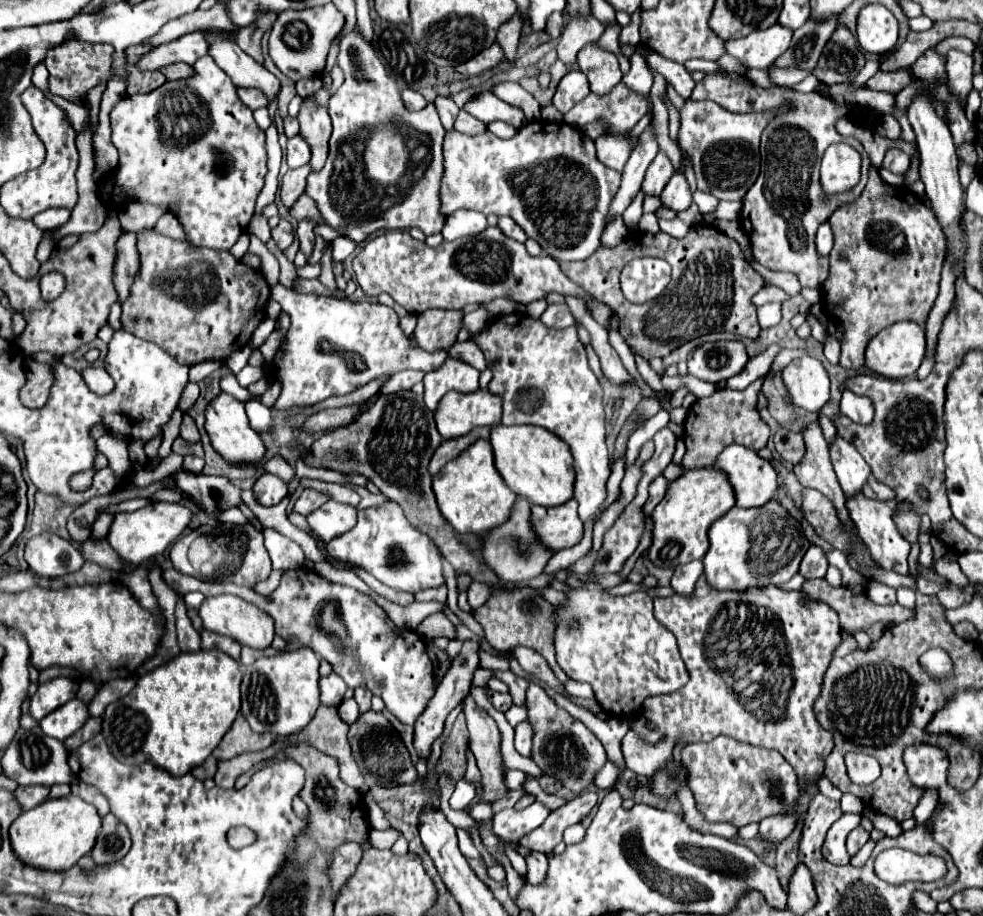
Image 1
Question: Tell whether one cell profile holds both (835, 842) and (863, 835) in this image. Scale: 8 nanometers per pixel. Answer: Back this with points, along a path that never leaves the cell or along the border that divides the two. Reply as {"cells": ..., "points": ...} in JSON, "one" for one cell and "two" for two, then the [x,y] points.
{"cells":"two","points":[[852,857],[847,852],[846,839],[851,830],[854,830],[855,828],[857,828],[857,826],[860,826]]}

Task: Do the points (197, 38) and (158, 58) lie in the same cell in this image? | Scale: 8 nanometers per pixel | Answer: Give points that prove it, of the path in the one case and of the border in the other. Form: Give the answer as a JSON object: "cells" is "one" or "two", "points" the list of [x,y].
{"cells":"one","points":[[177,46]]}

